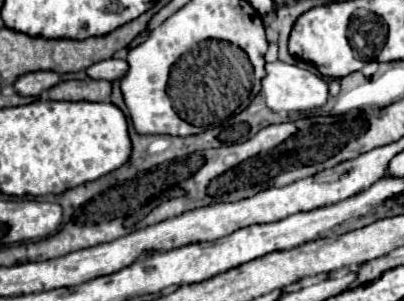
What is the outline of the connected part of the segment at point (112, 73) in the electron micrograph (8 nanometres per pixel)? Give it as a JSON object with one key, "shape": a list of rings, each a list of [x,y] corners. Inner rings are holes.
{"shape":[[[108,58],[108,60],[96,62],[96,64],[92,64],[92,66],[86,70],[86,74],[88,74],[90,78],[108,80],[108,82],[120,80],[126,72],[128,72],[128,62],[126,62],[126,60],[116,60],[116,58]]]}

